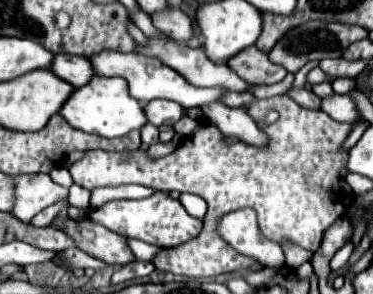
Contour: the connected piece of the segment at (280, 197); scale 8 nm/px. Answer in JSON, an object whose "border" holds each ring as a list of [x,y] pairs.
{"border":[[[286,94],[274,96],[270,100],[256,100],[248,106],[248,112],[256,122],[260,122],[260,118],[270,108],[276,108],[280,112],[280,118],[264,130],[270,136],[268,150],[240,142],[228,146],[224,144],[220,130],[212,124],[206,124],[164,158],[150,160],[142,150],[122,154],[90,150],[84,158],[70,166],[70,174],[76,184],[88,190],[98,186],[142,184],[152,190],[178,190],[198,194],[208,202],[204,232],[200,232],[186,244],[164,248],[154,258],[154,266],[164,272],[190,278],[212,278],[216,274],[252,266],[252,258],[246,258],[232,250],[232,246],[228,246],[216,232],[216,220],[222,214],[240,208],[252,208],[256,212],[258,226],[270,240],[292,240],[302,248],[316,252],[324,230],[344,212],[348,212],[354,200],[350,186],[344,184],[344,178],[348,174],[348,152],[340,150],[342,142],[350,134],[350,124],[336,122],[322,110],[302,108]]]}

